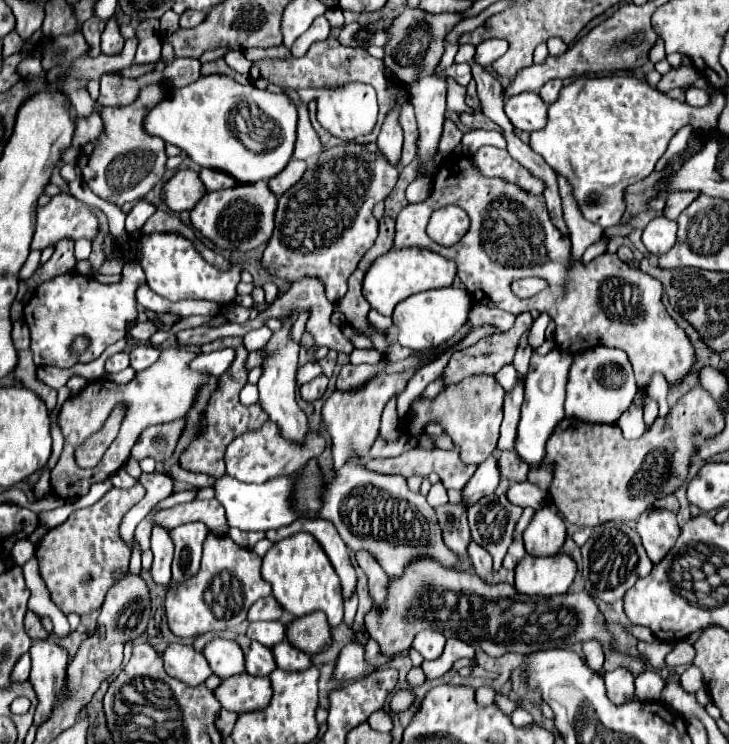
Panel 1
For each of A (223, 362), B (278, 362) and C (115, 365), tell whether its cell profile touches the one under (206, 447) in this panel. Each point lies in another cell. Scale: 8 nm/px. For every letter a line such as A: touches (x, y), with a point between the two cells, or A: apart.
A: touches (219, 349)
B: touches (263, 411)
C: apart

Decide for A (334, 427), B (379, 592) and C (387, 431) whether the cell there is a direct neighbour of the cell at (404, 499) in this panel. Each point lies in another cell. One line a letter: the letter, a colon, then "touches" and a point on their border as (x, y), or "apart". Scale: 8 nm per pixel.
A: touches (350, 461)
B: touches (376, 559)
C: apart

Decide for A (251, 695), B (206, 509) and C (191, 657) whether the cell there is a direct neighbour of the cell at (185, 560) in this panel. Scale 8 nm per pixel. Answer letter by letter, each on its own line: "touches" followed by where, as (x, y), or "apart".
A: apart
B: touches (193, 521)
C: apart

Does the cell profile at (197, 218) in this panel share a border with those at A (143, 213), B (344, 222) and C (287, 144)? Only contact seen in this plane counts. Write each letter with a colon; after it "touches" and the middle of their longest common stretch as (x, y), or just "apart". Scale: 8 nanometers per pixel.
A: apart
B: touches (274, 223)
C: touches (252, 182)

